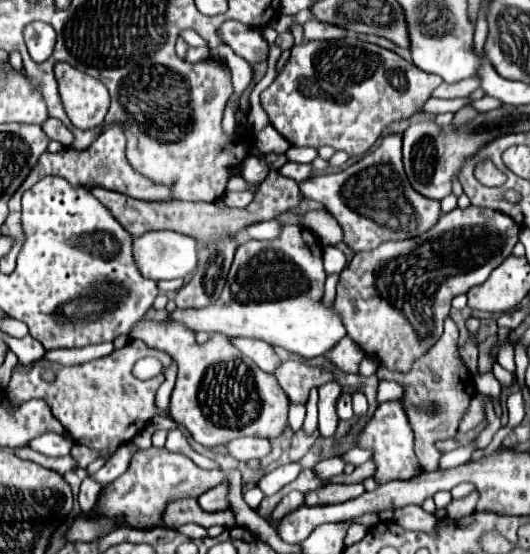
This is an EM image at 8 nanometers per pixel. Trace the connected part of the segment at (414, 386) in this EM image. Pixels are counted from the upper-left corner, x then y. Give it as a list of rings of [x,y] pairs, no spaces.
[[[447,318],[443,336],[429,352],[425,352],[425,356],[413,362],[409,372],[393,372],[383,364],[377,370],[379,380],[395,380],[405,386],[403,402],[417,440],[425,440],[433,444],[437,440],[453,438],[457,434],[457,424],[475,394],[475,384],[471,380],[471,374],[465,370],[465,366],[457,356],[457,338],[459,338],[459,330],[455,322]]]

